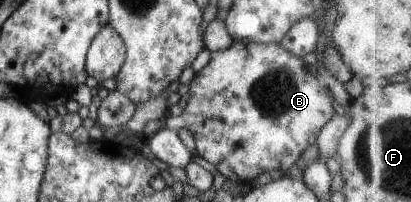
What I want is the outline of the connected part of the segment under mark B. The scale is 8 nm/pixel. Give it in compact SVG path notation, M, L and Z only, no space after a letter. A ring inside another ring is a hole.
M236 40L234 43L222 51L211 52L211 58L201 71L196 72L194 78L191 80L189 89L189 98L186 107L182 110L182 114L177 117L170 116L165 121L165 127L171 130L177 131L186 127L190 130L190 133L194 136L196 151L200 157L206 159L206 161L212 163L217 171L220 171L224 175L227 182L238 182L239 184L247 184L253 182L256 177L261 173L270 170L276 170L281 173L286 172L293 164L301 163L301 155L303 151L308 147L316 143L317 136L320 130L328 123L335 114L332 105L332 97L328 88L324 88L316 78L317 74L314 74L308 69L304 63L303 58L297 55L292 55L286 48L282 47L280 42L274 42L269 44L257 44L248 43L242 40Z

